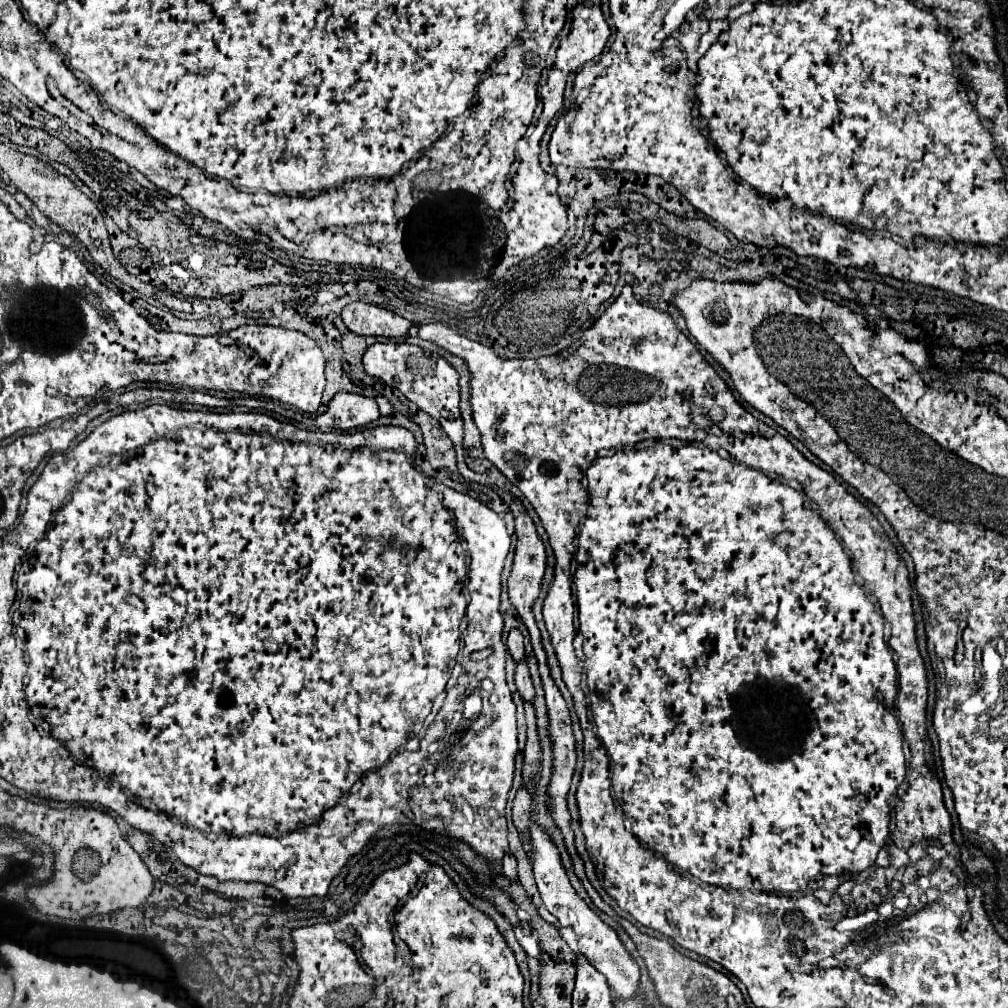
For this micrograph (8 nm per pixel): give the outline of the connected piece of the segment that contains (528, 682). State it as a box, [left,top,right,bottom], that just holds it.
[514,660,536,704]

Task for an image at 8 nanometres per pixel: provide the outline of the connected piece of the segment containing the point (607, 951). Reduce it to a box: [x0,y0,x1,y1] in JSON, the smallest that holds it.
[522,776,640,1000]

